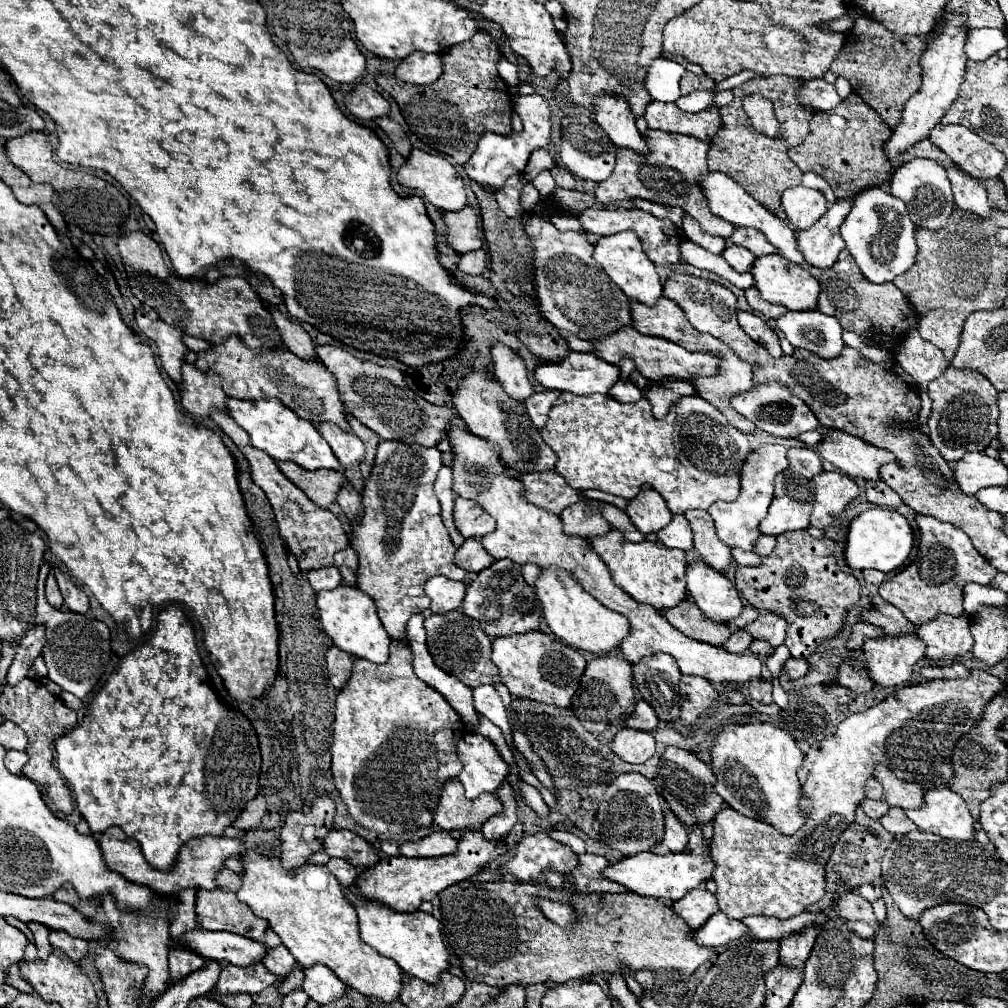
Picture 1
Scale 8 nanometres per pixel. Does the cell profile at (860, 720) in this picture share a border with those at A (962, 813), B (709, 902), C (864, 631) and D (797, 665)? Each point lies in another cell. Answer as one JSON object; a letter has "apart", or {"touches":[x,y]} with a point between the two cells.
{"A":{"touches":[936,789]},"B":{"touches":[716,901]},"C":"apart","D":"apart"}

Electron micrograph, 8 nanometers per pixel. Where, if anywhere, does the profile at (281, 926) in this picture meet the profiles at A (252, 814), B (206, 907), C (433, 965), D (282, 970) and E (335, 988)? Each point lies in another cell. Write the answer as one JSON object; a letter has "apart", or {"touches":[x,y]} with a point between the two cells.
{"A":{"touches":[252,829]},"B":{"touches":[249,906]},"C":{"touches":[372,946]},"D":{"touches":[290,953]},"E":{"touches":[331,970]}}

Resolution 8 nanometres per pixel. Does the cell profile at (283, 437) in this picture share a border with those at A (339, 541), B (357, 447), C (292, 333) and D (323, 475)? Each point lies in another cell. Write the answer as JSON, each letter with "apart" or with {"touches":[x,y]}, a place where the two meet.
{"A":{"touches":[249,439]},"B":{"touches":[329,446]},"C":"apart","D":{"touches":[308,468]}}

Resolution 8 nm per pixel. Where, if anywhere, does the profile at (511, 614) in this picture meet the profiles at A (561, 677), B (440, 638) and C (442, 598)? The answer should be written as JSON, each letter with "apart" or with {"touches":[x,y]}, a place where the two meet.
{"A":{"touches":[515,633]},"B":{"touches":[476,623]},"C":{"touches":[463,597]}}

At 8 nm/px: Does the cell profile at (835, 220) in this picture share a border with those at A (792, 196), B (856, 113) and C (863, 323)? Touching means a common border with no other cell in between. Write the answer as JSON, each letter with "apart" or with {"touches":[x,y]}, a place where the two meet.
{"A":{"touches":[815,221]},"B":{"touches":[845,197]},"C":{"touches":[830,266]}}

